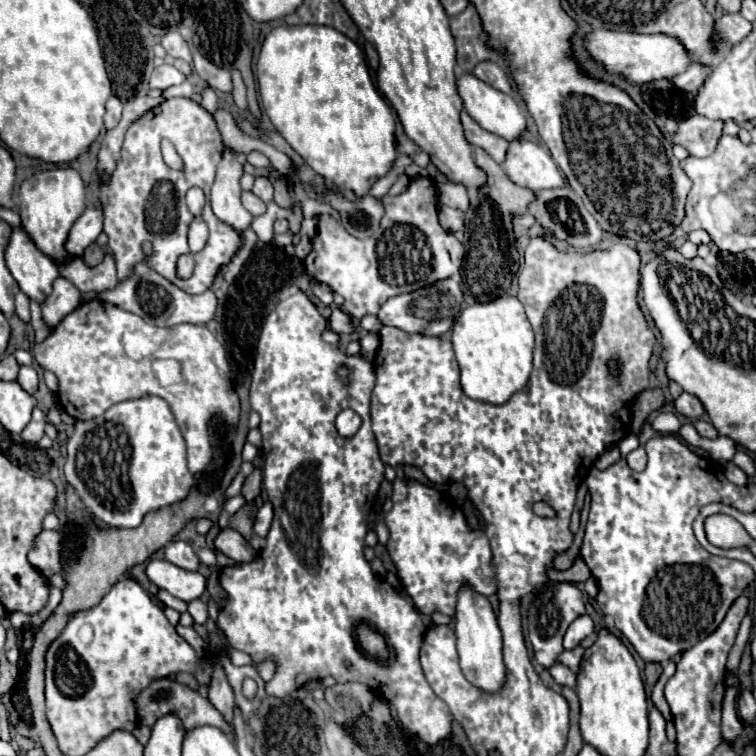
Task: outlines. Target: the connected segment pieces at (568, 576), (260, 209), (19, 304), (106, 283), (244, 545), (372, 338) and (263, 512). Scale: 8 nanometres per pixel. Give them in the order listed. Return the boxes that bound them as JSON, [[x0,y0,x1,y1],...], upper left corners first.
[[548,558,591,584],[242,192,266,216],[16,292,30,322],[54,250,118,292],[214,528,256,562],[360,332,380,362],[254,502,272,538]]

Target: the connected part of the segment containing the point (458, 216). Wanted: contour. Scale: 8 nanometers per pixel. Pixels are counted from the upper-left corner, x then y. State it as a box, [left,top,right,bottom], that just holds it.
[438,206,464,232]

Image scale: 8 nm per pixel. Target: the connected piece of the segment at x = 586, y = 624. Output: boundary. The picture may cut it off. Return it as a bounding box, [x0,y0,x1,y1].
[564,614,594,650]

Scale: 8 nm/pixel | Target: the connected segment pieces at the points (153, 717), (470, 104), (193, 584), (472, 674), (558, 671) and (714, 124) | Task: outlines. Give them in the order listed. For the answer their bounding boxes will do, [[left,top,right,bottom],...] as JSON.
[[134,678,234,736],[458,74,526,142],[146,560,206,604],[454,588,508,692],[550,664,576,688],[672,116,724,158]]

